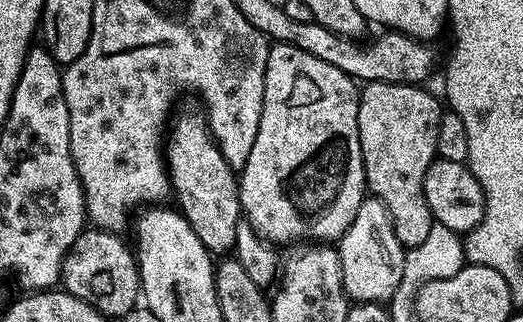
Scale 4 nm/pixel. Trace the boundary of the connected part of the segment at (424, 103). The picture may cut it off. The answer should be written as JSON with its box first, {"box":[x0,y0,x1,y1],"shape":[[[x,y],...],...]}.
{"box":[357,80,443,249],"shape":[[[387,80],[366,82],[360,88],[357,118],[368,190],[385,204],[399,241],[409,249],[423,244],[435,222],[427,205],[425,178],[427,169],[439,155],[437,138],[443,106],[440,98],[437,100],[423,88]]]}

